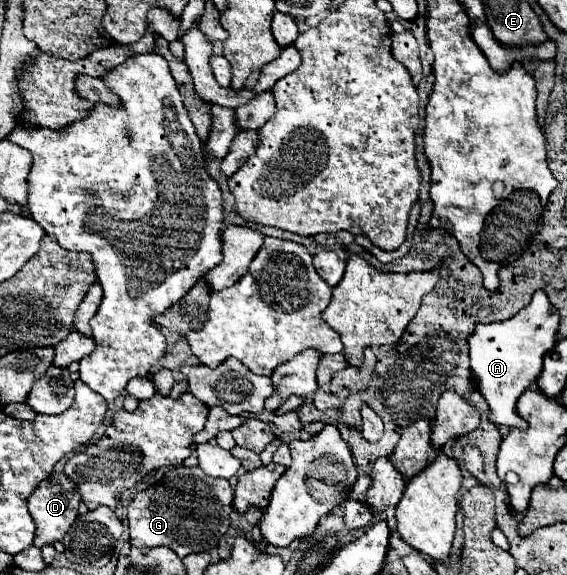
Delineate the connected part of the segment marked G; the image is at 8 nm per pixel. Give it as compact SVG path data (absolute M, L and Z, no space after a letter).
M170 468L156 484L136 494L128 506L130 544L138 548L168 546L180 558L218 546L230 528L232 488L224 478L212 478L202 468Z

